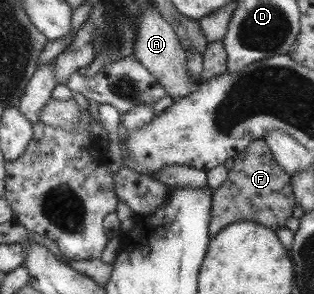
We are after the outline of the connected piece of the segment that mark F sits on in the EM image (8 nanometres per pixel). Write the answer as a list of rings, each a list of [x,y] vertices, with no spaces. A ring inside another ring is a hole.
[[[254,139],[233,160],[226,180],[212,190],[211,217],[208,225],[209,239],[212,239],[222,227],[249,221],[271,228],[273,231],[285,228],[285,219],[291,215],[296,204],[290,183],[290,175],[277,165],[269,148],[262,139]]]

